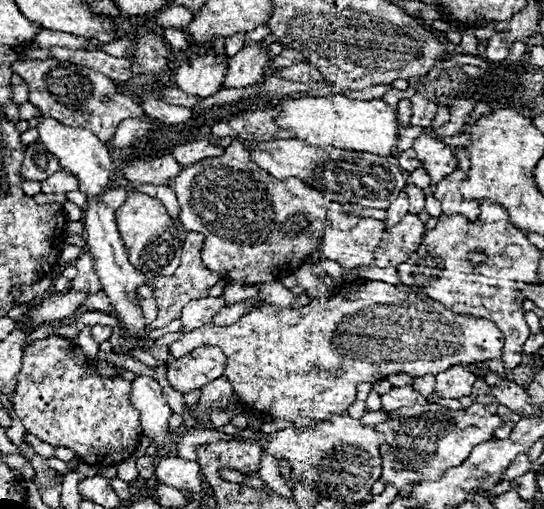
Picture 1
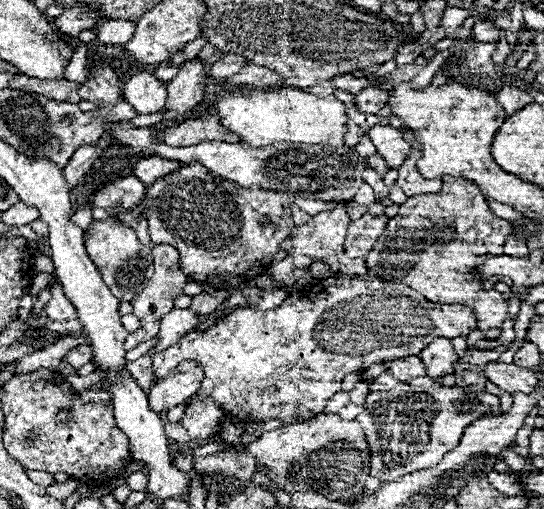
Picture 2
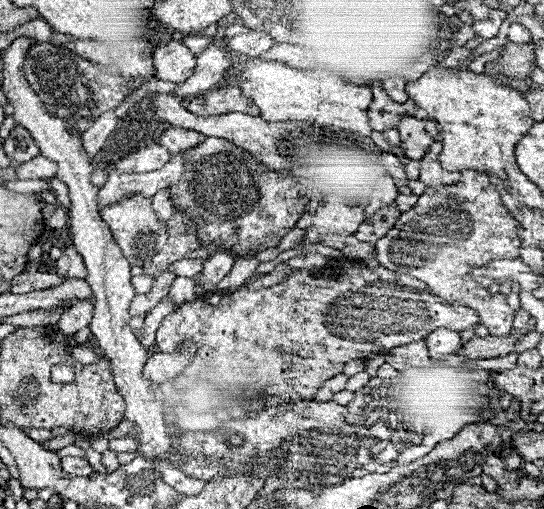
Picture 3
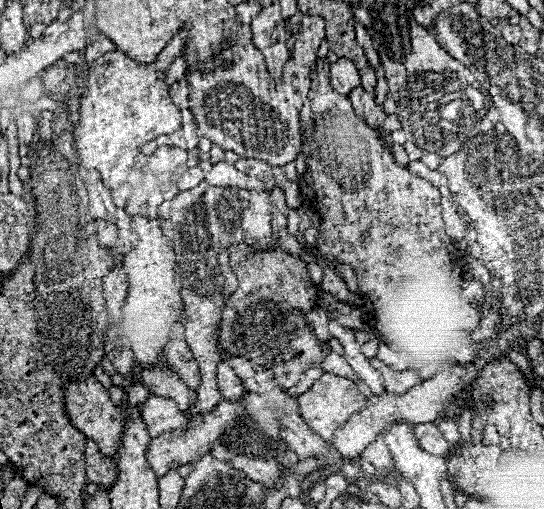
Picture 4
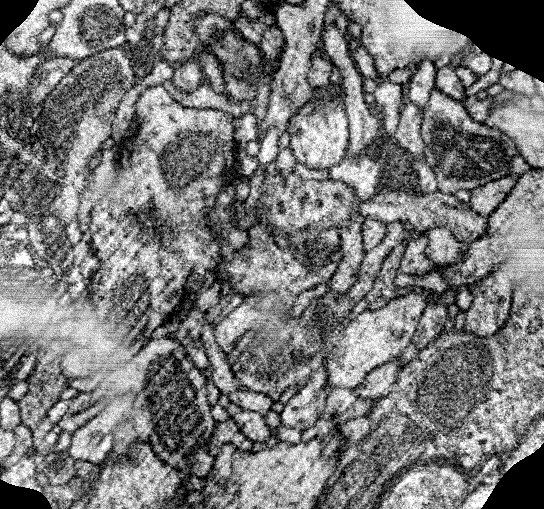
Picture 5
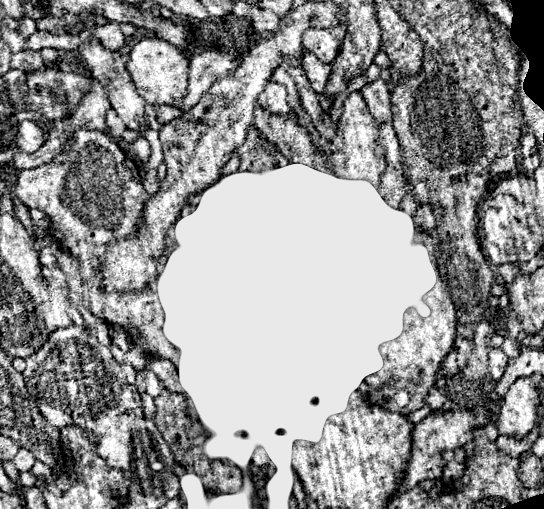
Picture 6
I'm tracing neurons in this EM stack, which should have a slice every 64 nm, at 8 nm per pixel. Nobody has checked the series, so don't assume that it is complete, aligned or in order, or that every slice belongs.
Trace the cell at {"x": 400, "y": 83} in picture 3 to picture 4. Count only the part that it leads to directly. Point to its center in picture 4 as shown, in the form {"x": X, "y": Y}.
{"x": 119, "y": 195}

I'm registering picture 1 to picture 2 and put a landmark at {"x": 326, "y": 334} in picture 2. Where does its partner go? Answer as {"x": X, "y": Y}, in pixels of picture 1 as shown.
{"x": 347, "y": 339}

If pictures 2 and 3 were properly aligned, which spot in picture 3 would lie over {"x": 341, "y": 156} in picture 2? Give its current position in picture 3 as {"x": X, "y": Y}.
{"x": 365, "y": 142}

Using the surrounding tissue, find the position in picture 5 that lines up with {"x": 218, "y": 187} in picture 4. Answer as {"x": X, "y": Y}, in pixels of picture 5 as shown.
{"x": 238, "y": 373}

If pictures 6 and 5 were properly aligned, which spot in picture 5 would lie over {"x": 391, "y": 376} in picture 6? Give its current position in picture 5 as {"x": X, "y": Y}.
{"x": 227, "y": 501}

